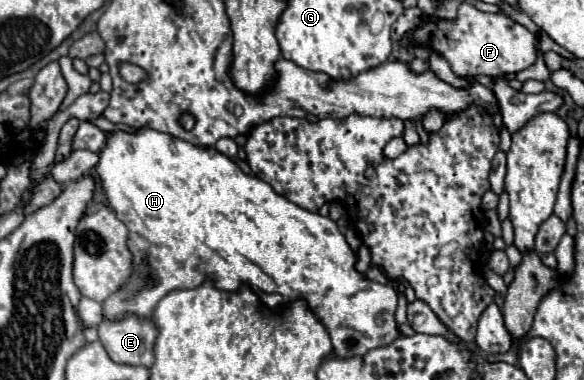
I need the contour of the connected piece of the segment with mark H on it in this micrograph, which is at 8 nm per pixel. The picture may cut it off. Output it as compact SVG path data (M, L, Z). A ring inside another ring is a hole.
M149 128L139 130L137 134L111 132L107 136L107 146L99 154L97 174L111 208L129 230L127 246L133 254L129 280L101 302L105 320L119 320L131 314L139 320L147 320L151 318L155 304L169 292L197 288L211 280L215 288L225 292L239 292L239 284L247 284L257 294L261 306L271 312L281 312L285 304L305 298L309 310L327 328L333 342L333 356L337 358L353 358L353 354L363 356L369 350L389 346L403 336L395 322L395 290L389 284L379 282L373 282L371 286L371 280L357 272L357 256L337 224L275 194L269 184L261 182L257 176L245 174L237 162L225 154L203 150Z

